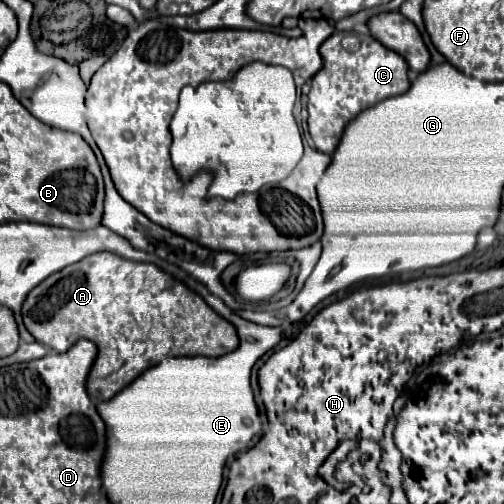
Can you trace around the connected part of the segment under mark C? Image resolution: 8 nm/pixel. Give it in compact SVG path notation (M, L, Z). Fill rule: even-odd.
M336 30L320 46L320 56L322 68L314 74L312 88L308 92L308 132L320 152L332 154L346 124L356 118L356 114L386 98L404 94L410 88L410 80L404 58L376 42L370 34Z

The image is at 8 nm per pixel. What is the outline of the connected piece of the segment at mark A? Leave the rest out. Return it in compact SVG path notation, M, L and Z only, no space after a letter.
M96 252L68 266L68 270L60 270L60 274L52 274L52 278L40 282L40 286L36 286L36 290L32 290L22 304L22 322L26 330L36 338L36 342L52 346L56 352L68 350L80 338L96 344L98 356L86 380L86 390L92 402L98 402L98 398L110 400L144 370L156 366L156 362L164 356L218 358L236 350L238 346L236 328L228 320L220 318L198 294L192 294L192 290L188 290L182 282L168 278L168 274L164 274L158 266L132 262L112 252Z

